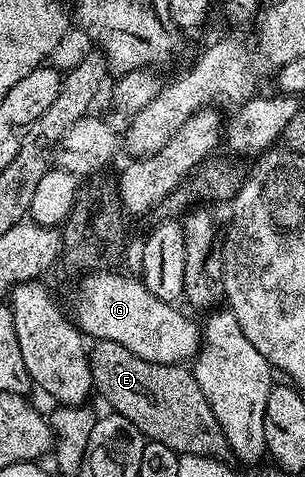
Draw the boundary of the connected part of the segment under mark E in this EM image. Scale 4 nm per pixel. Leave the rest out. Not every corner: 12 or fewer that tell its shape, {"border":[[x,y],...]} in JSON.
{"border":[[115,342],[88,357],[95,391],[152,442],[226,460],[196,380]]}

